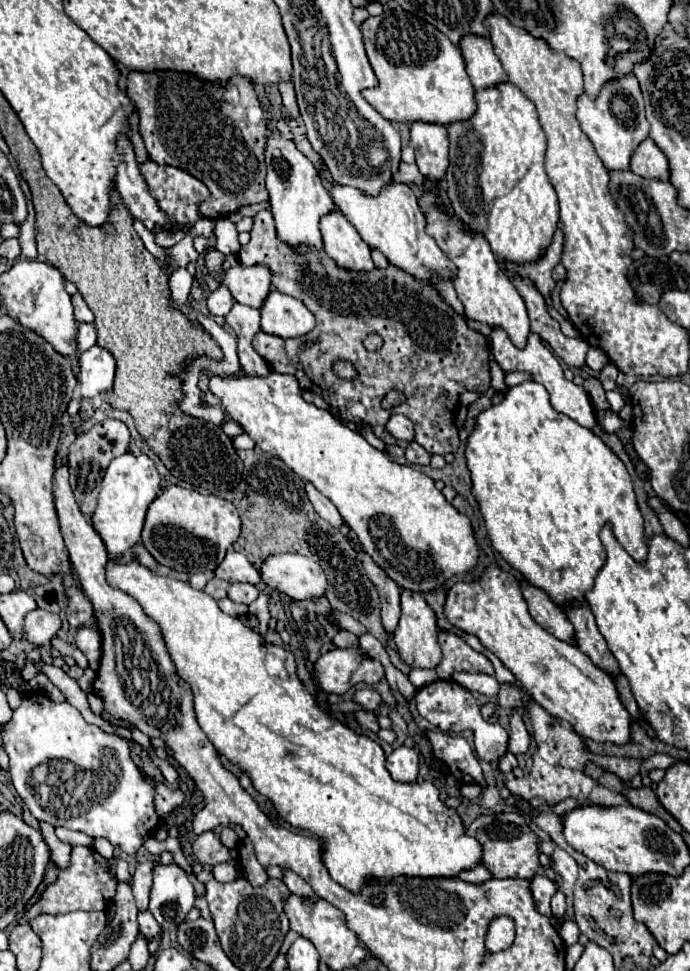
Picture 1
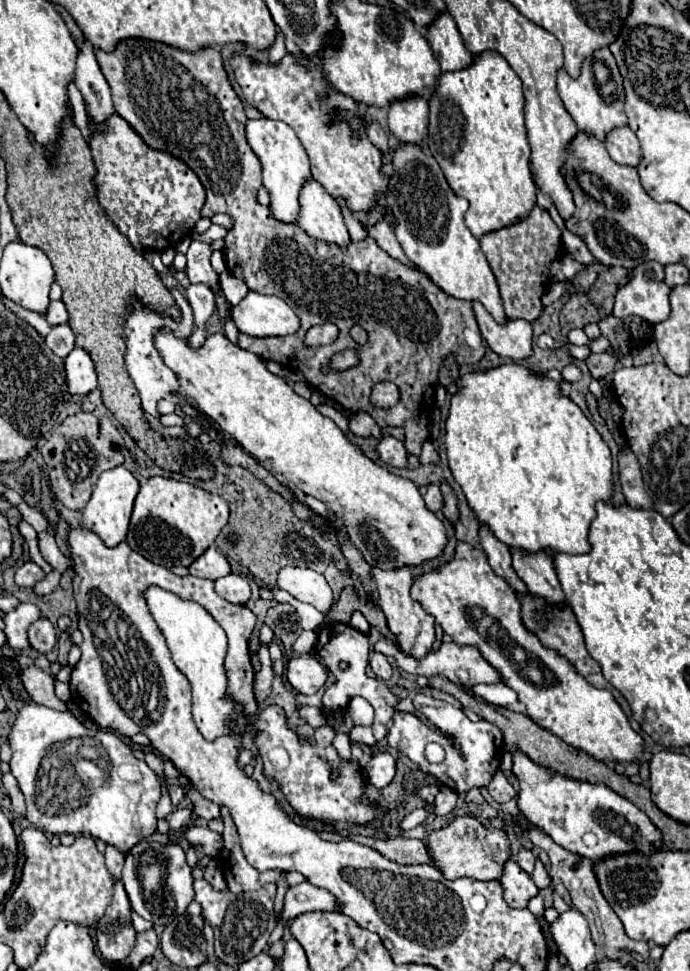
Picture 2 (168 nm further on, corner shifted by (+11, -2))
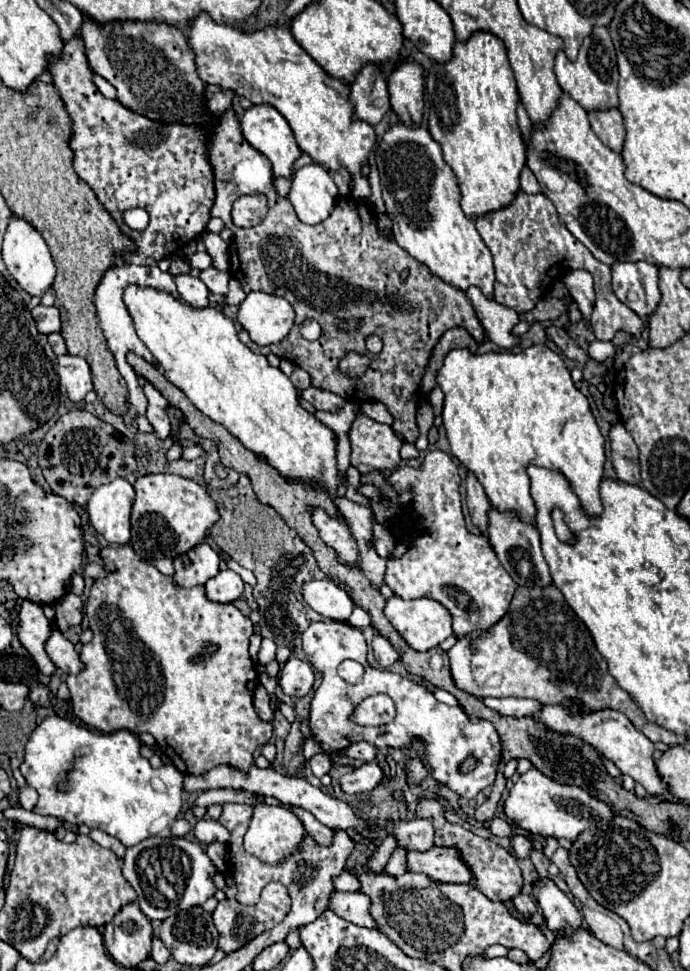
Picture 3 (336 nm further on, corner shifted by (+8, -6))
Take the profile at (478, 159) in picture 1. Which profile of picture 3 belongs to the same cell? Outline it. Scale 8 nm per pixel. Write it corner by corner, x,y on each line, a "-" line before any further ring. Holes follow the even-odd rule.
476,31
466,41
456,41
450,61
432,63
426,77
426,95
430,103
428,129
432,137
440,143
444,161
456,173
460,195
462,195
460,205
464,213
470,219
476,219
484,213
506,207
514,199
516,191
520,189
518,177
520,177
520,169
526,165
526,149
516,121
518,89
516,89
512,67
506,57
504,43
488,31

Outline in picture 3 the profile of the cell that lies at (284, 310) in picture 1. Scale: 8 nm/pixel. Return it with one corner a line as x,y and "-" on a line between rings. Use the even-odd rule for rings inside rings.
250,291
240,303
238,323
250,333
254,343
272,345
288,335
294,323
294,309
284,297

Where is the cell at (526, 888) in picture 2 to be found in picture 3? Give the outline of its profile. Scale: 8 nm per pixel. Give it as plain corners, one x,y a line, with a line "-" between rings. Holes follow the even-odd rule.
424,799
424,801
420,801
416,805
414,815
416,817
432,819
434,829
436,829
434,843
442,845
442,847
456,847
456,851
460,851
460,859
464,859
464,863
468,863
468,867
470,867
470,871
474,875
474,881
472,881
474,887
478,891
482,891
488,899
492,899
492,901
510,901
514,895
520,893
520,889
522,889
522,873
518,869
518,863
498,843
494,843
490,839
482,839
482,837
474,835
472,831
466,831
460,825
450,825
444,819
444,807
436,799

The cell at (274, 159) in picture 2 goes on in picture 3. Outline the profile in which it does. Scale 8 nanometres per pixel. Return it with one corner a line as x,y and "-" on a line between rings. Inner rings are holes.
252,105
250,109
244,109
244,115
240,117
240,127
242,127
244,139
256,151
260,151
270,159
274,167
274,177
292,177
292,163
300,157
300,149
296,145
296,139
288,121
272,105

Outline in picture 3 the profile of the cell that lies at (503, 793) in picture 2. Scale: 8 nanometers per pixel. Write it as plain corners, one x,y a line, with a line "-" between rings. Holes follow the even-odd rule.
498,815
492,817
492,821
490,821
488,827
490,827
490,831
492,831
494,835
498,835
498,837
512,837
512,827
508,825
506,819
500,819

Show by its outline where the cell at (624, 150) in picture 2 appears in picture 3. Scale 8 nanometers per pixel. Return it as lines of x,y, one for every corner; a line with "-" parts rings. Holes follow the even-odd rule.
604,109
604,111
588,111
588,121
592,131
598,139
608,145
612,151
620,153
624,143
624,119
618,109

